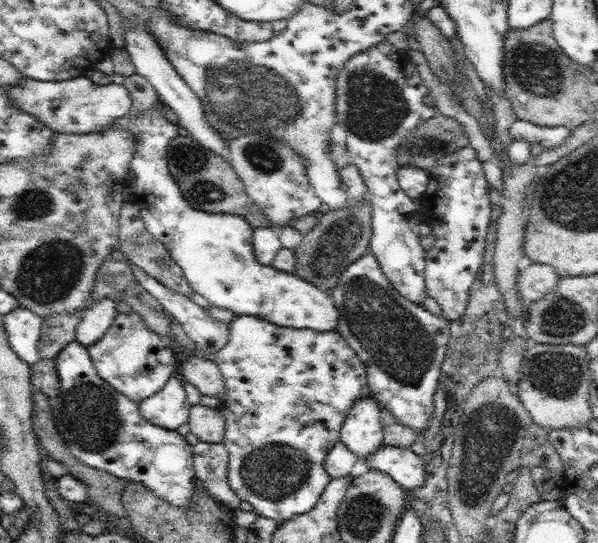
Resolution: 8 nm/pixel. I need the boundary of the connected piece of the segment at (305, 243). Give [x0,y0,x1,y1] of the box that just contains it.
[293,200,372,292]

